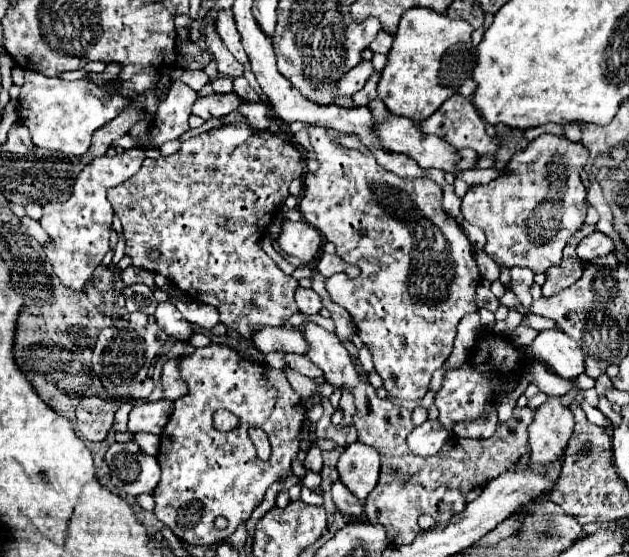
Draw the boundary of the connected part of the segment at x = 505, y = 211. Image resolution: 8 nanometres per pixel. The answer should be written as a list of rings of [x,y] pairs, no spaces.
[[[542,135],[542,137],[538,137],[536,141],[532,141],[522,153],[516,153],[514,157],[512,157],[512,161],[508,163],[508,169],[512,169],[512,173],[510,175],[502,175],[502,177],[498,177],[498,179],[494,179],[492,183],[488,183],[488,185],[476,185],[476,187],[470,187],[470,191],[466,193],[466,197],[462,199],[462,213],[464,213],[464,217],[470,221],[470,223],[474,223],[474,225],[478,225],[484,233],[486,233],[486,253],[500,265],[506,265],[506,267],[528,267],[532,273],[544,273],[548,267],[552,267],[552,265],[558,265],[560,261],[562,261],[562,249],[564,249],[564,245],[568,243],[568,239],[584,225],[584,219],[586,219],[586,187],[582,185],[582,181],[580,181],[580,171],[584,169],[584,165],[586,165],[586,161],[588,161],[588,151],[586,151],[586,147],[582,145],[582,143],[572,143],[572,141],[568,141],[566,137],[556,137],[556,135]]]

